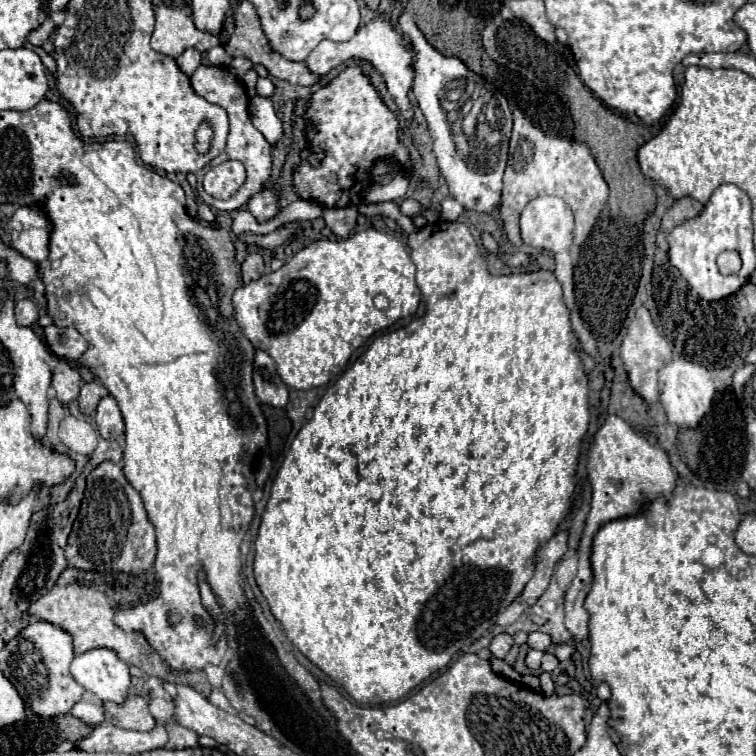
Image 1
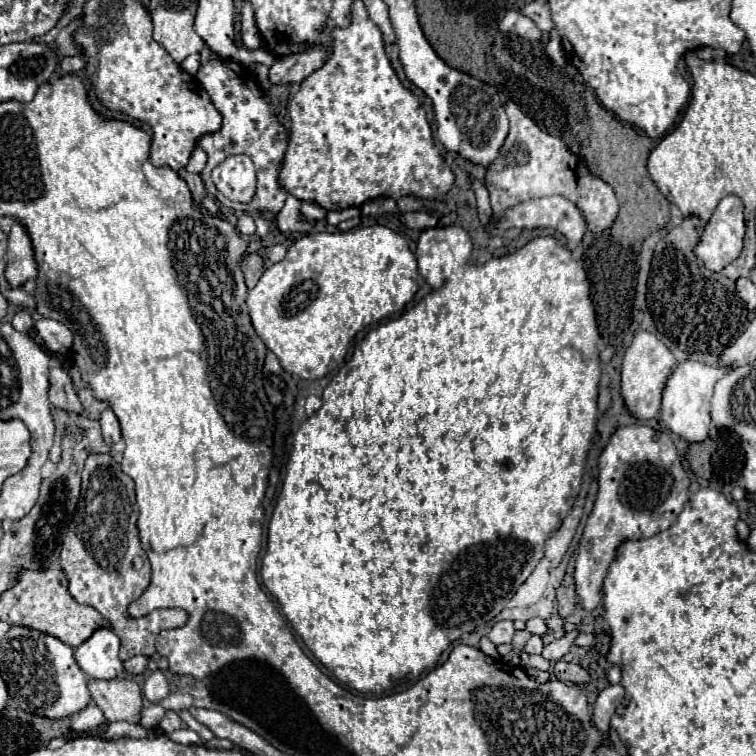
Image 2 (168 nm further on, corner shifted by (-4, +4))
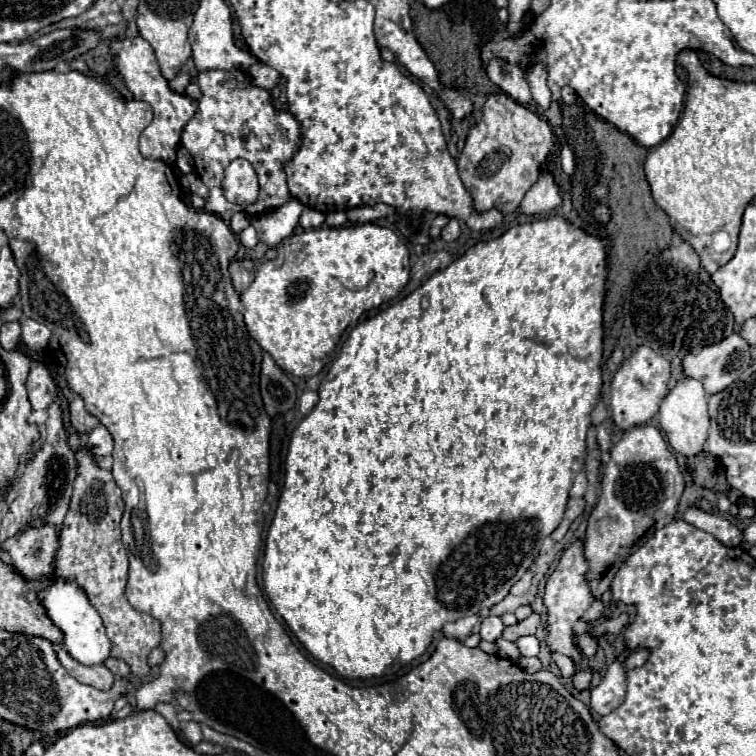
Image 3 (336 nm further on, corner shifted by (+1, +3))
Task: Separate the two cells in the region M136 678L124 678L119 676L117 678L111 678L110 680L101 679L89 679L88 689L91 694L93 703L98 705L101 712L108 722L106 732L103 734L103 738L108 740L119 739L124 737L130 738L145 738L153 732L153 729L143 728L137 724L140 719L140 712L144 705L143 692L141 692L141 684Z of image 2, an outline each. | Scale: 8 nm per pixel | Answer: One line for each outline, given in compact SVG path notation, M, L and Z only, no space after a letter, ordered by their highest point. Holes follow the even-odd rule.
M123 676L111 678L110 680L89 679L88 689L92 701L104 713L108 723L125 721L136 724L139 722L140 712L145 701L143 692L141 692L141 684L140 682L136 684L137 681L136 678L124 678Z
M120 721L114 723L108 723L106 732L103 734L103 738L108 740L119 739L124 737L130 738L145 738L153 732L153 729L143 728L139 724L133 724L130 722Z

